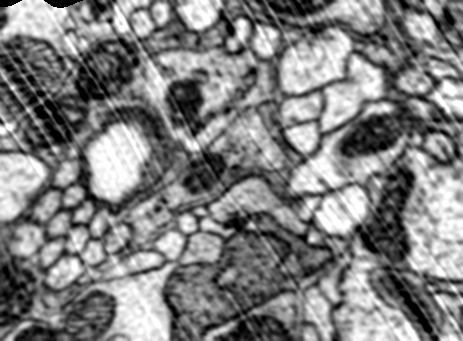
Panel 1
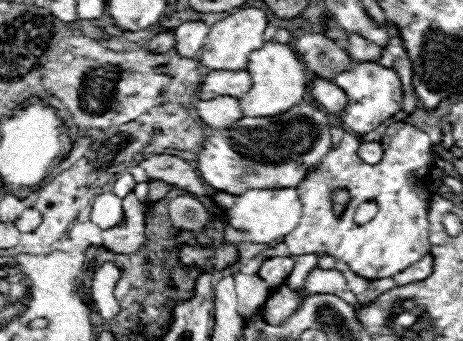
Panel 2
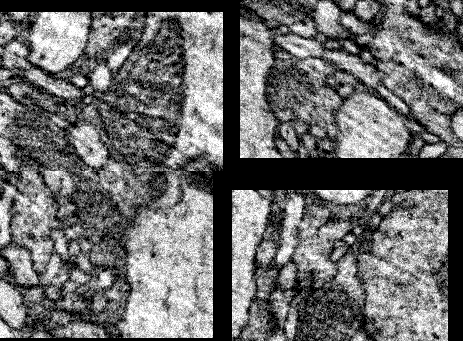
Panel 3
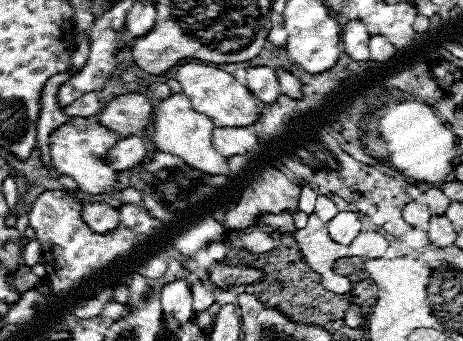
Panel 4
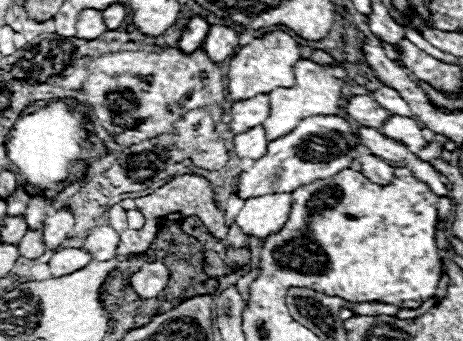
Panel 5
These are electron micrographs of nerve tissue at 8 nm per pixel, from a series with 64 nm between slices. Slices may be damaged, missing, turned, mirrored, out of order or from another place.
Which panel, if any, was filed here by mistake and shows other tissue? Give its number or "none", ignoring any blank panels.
3

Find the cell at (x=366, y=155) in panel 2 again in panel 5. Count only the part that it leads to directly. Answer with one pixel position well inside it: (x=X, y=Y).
(x=376, y=168)

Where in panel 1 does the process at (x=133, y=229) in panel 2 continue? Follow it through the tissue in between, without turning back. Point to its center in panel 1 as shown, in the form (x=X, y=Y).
(x=205, y=247)

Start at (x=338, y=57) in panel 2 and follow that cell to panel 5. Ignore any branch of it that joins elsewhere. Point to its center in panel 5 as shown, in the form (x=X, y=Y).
(x=365, y=110)

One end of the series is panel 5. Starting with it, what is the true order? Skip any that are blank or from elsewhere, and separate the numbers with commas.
5, 1, 4, 2

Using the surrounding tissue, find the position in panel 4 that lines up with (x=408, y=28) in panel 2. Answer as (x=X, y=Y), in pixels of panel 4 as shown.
(x=43, y=87)

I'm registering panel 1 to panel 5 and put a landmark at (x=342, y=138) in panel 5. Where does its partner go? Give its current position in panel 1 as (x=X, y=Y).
(x=401, y=112)

